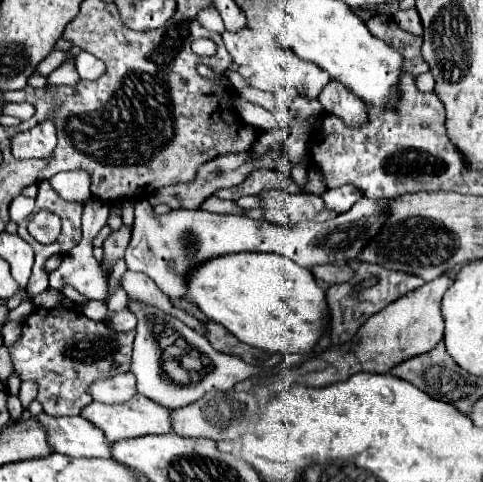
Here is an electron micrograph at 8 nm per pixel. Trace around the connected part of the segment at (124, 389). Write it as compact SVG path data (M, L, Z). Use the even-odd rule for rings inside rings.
M130 371L98 379L88 387L88 395L100 403L124 403L136 395L136 379Z

